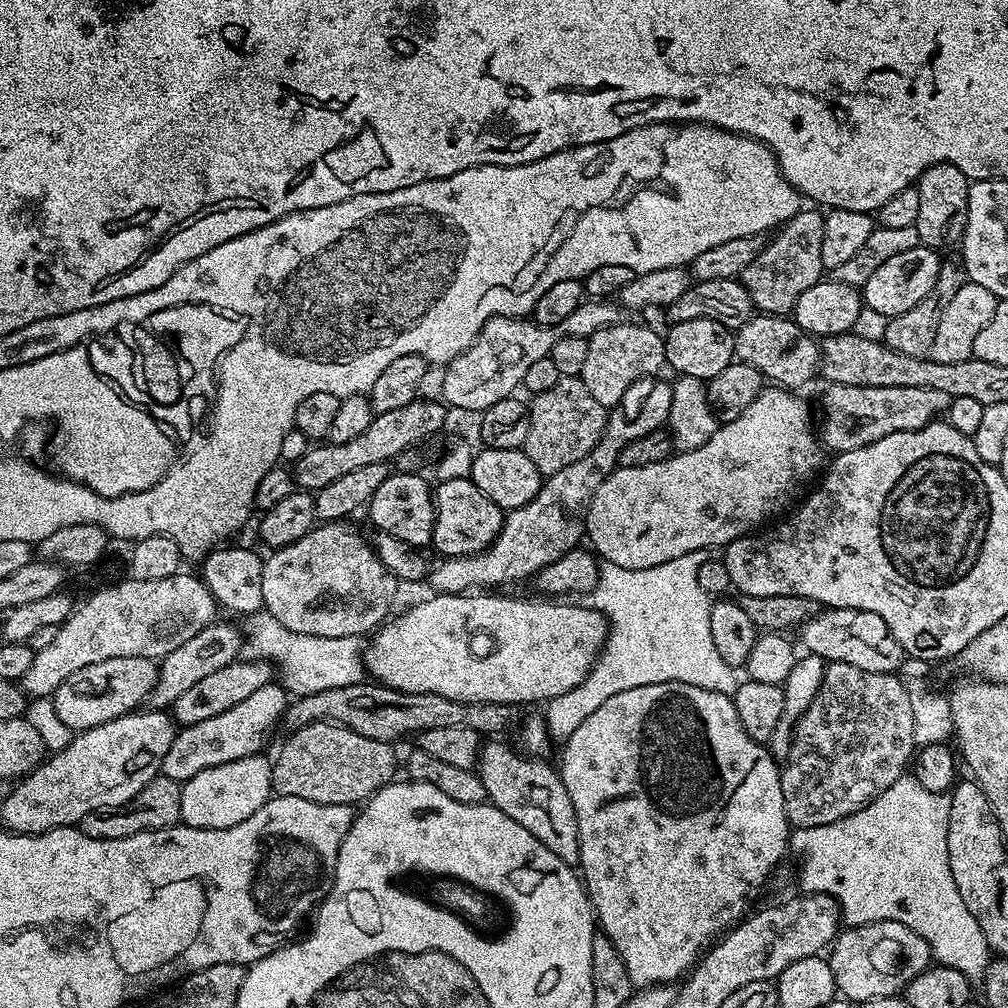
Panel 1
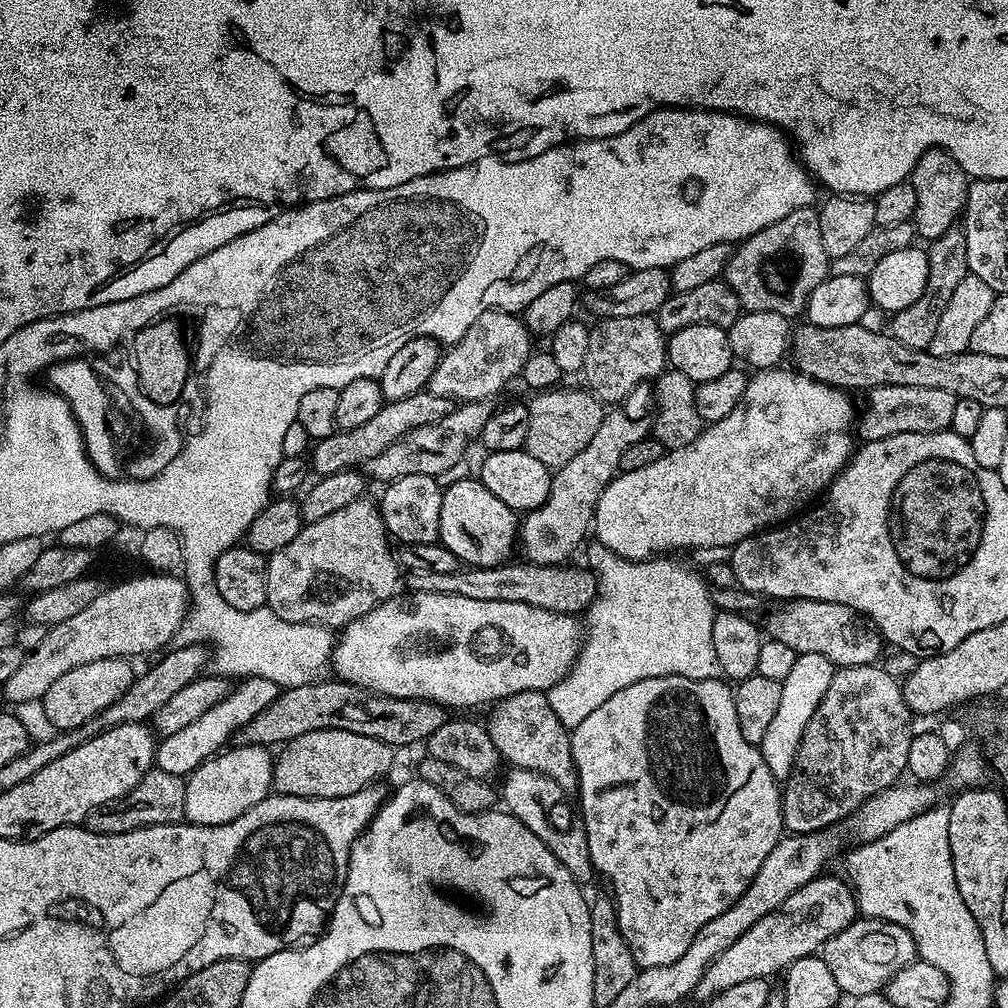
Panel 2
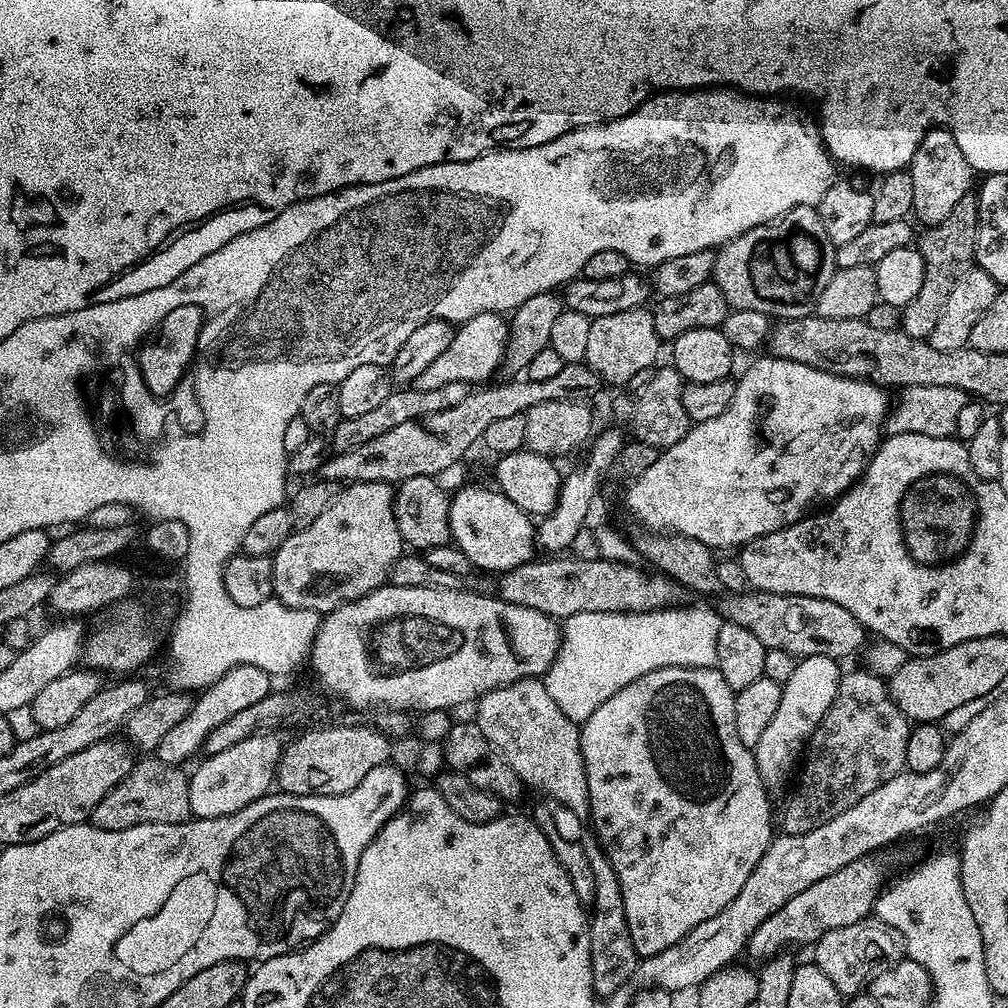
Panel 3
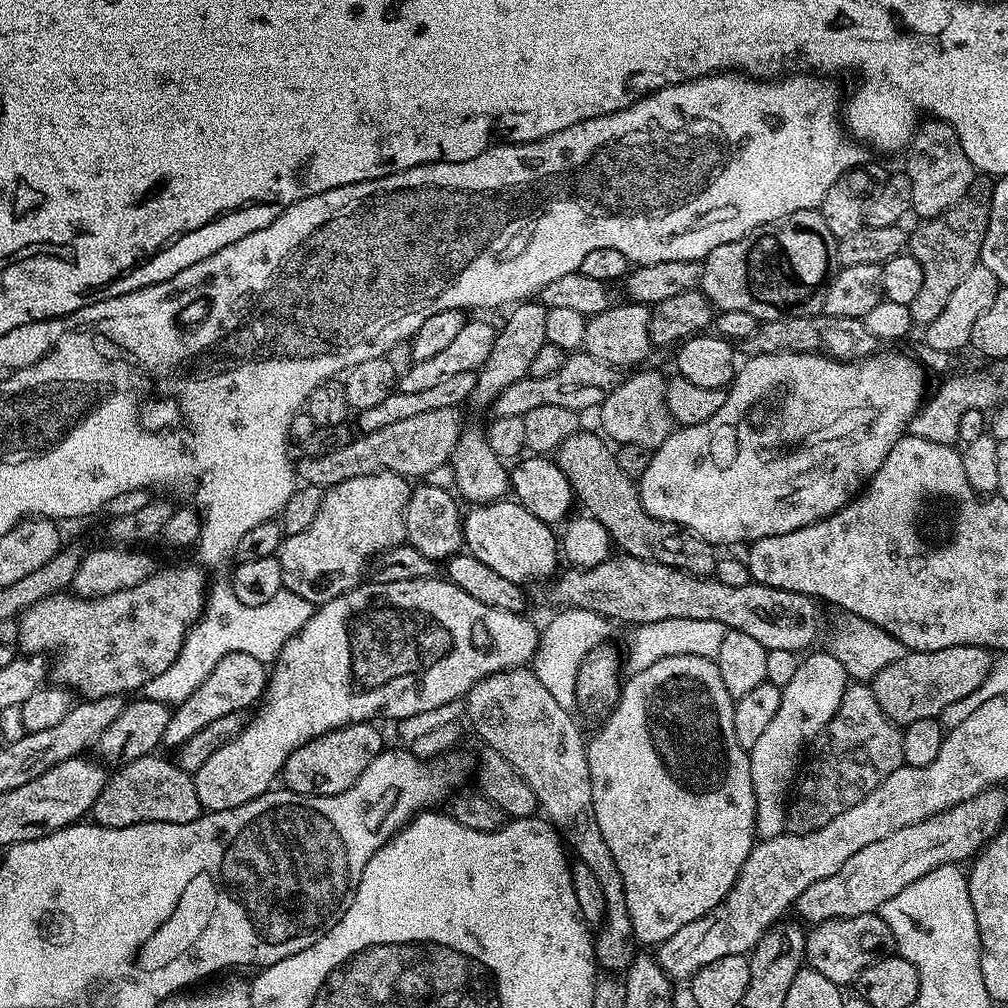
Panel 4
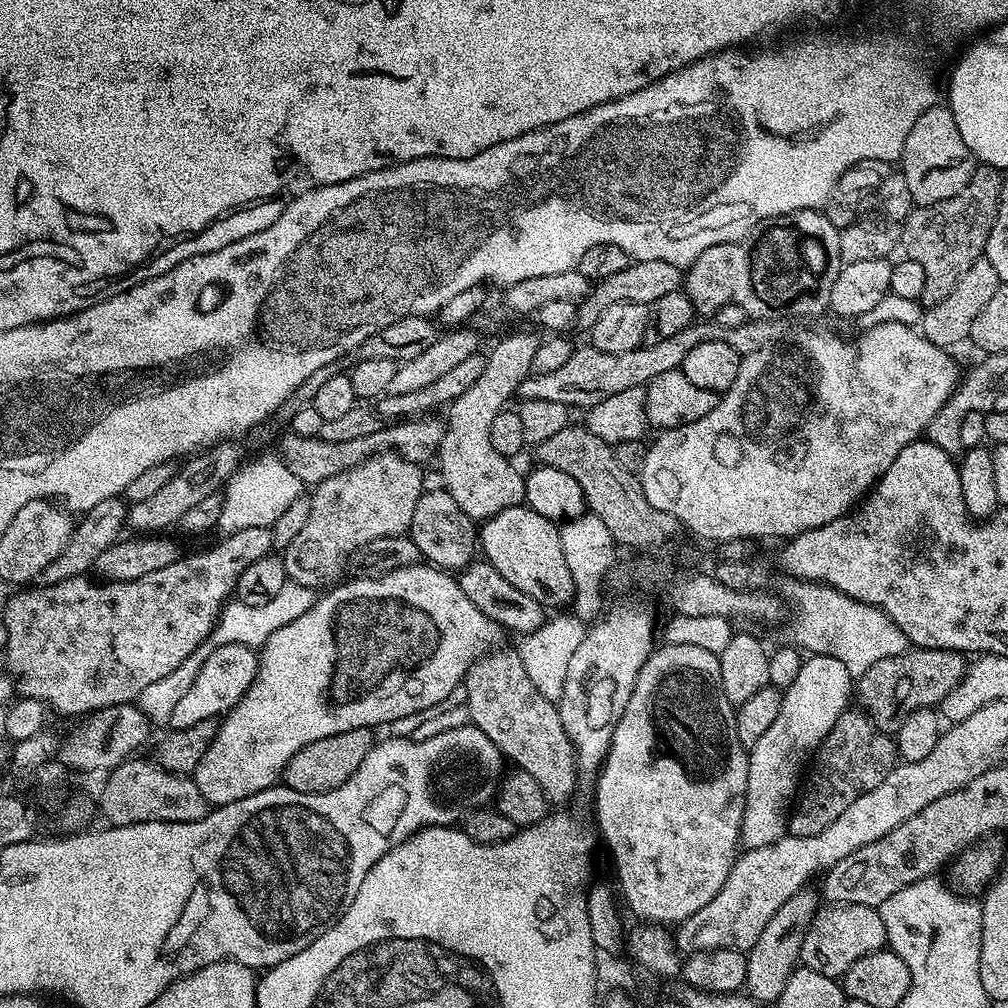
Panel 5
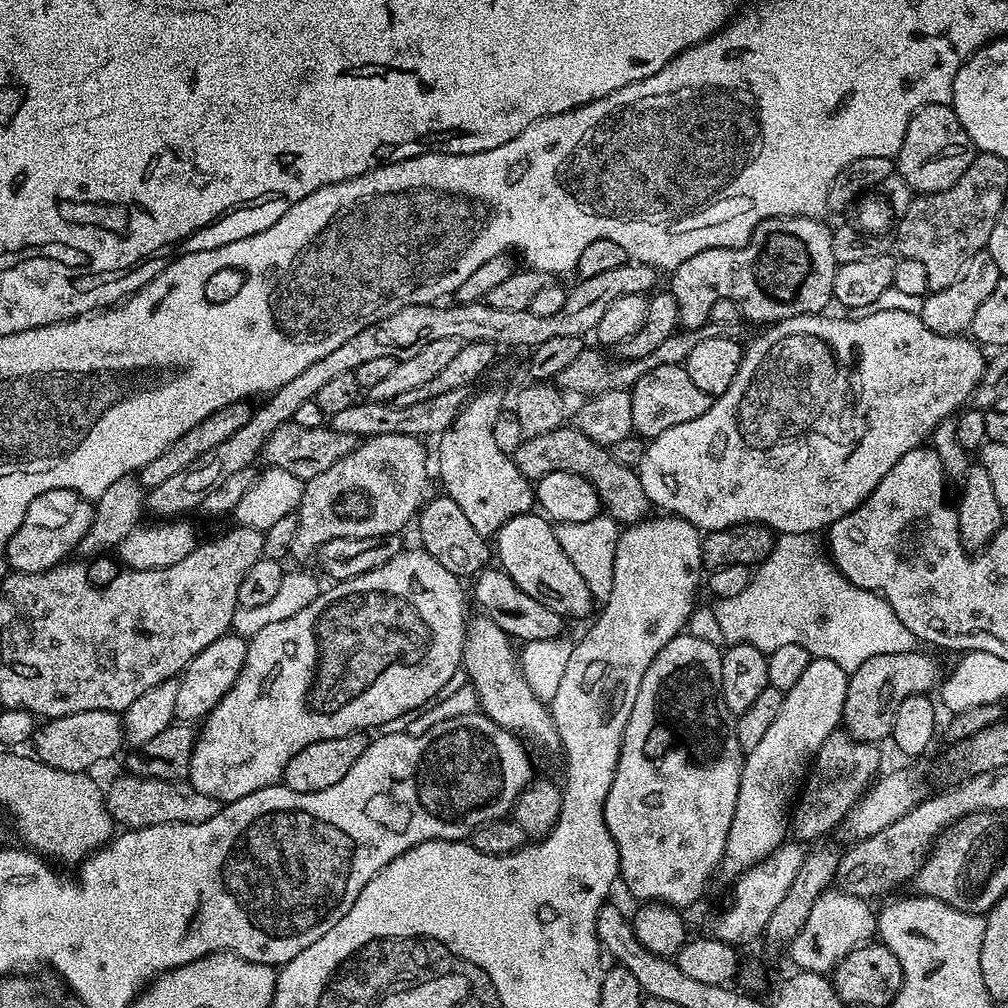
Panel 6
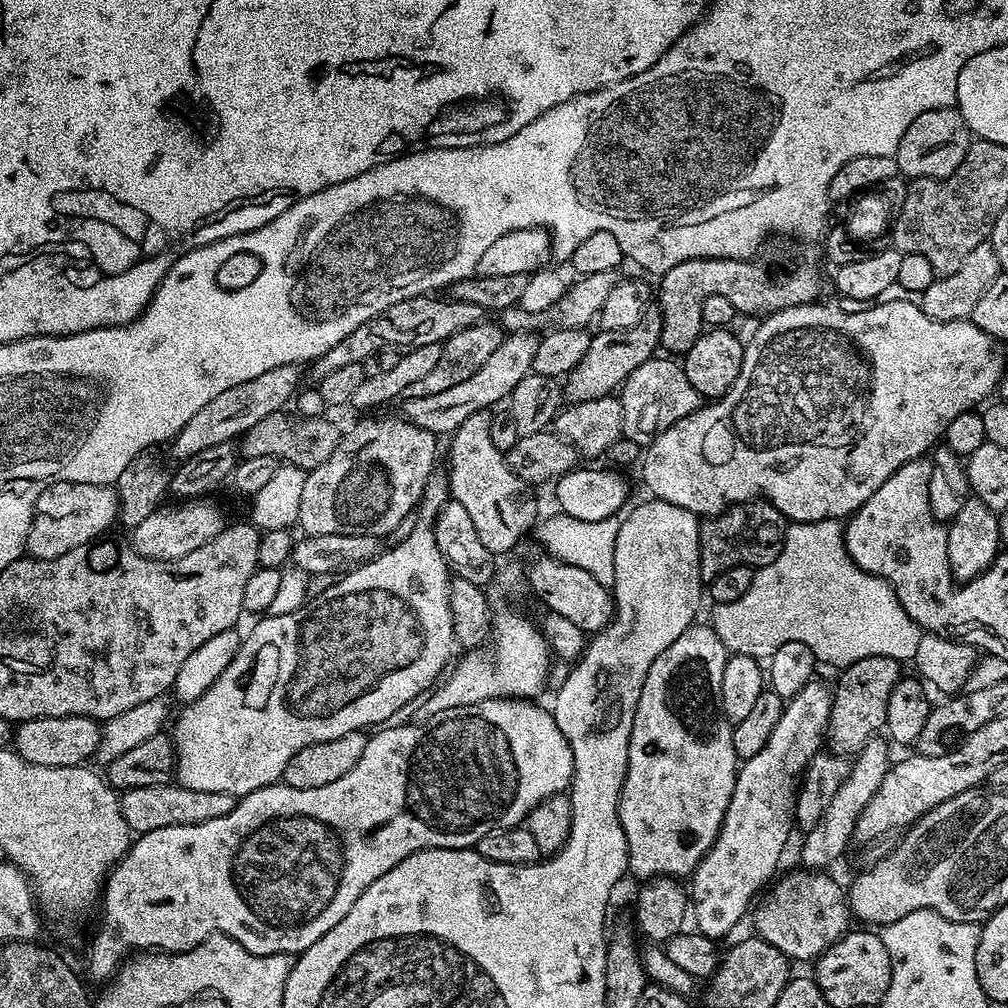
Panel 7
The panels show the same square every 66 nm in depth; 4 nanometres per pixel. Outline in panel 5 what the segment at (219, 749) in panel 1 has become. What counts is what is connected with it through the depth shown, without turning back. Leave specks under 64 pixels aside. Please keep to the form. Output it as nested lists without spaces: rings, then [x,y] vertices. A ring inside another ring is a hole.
[[[218,644],[205,655],[202,666],[191,684],[190,690],[178,701],[178,706],[170,714],[167,727],[186,730],[186,726],[195,726],[198,722],[215,720],[232,711],[242,694],[250,690],[260,668],[257,649],[241,644]]]

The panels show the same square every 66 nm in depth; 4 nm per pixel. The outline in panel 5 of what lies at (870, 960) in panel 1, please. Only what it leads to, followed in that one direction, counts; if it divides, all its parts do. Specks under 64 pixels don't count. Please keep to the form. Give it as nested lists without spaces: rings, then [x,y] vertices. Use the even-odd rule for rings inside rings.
[[[861,904],[824,906],[813,918],[806,934],[806,942],[802,942],[800,964],[810,970],[818,970],[818,974],[826,974],[826,978],[839,981],[846,970],[850,970],[854,962],[858,962],[858,958],[881,951],[887,942],[886,926],[877,909]]]

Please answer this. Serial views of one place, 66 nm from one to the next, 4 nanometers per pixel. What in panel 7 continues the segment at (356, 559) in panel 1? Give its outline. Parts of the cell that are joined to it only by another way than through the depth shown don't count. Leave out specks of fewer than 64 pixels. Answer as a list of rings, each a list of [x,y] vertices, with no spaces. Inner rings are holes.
[[[384,414],[373,415],[376,416],[373,420],[360,420],[349,432],[345,431],[334,454],[330,454],[322,466],[311,469],[305,475],[298,521],[298,528],[301,528],[300,532],[305,537],[340,534],[384,538],[387,532],[394,531],[408,515],[408,519],[413,515],[422,498],[422,490],[437,467],[438,437],[430,430],[414,426],[403,415],[380,415]]]

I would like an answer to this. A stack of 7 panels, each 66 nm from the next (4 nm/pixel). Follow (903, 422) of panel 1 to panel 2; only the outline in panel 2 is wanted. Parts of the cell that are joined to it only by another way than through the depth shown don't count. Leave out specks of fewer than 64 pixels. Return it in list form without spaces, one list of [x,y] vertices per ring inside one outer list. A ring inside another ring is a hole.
[[[882,386],[871,389],[867,396],[864,413],[858,416],[858,436],[864,442],[890,438],[894,434],[949,431],[958,399],[950,390],[934,390],[927,386]]]

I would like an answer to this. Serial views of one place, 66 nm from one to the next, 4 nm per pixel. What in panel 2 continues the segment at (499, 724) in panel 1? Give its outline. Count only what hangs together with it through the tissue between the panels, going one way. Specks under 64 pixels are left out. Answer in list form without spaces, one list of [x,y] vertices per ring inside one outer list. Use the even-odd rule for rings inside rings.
[[[321,678],[314,684],[298,686],[297,688],[286,688],[279,696],[262,710],[262,714],[257,714],[255,718],[250,718],[246,726],[242,726],[236,731],[234,740],[239,746],[283,746],[289,744],[294,738],[302,734],[310,734],[310,730],[350,730],[354,734],[366,734],[366,738],[378,738],[378,742],[386,742],[392,745],[393,749],[400,750],[407,744],[427,742],[440,726],[450,718],[449,709],[443,704],[435,704],[429,700],[419,700],[418,698],[394,698],[393,696],[383,696],[377,692],[367,692],[364,688],[359,688],[356,684],[348,684],[339,678]]]

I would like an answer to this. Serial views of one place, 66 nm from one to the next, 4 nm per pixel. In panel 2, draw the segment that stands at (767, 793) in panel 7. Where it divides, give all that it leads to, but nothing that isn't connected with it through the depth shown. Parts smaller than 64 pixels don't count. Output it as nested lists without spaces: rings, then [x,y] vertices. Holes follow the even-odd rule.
[[[799,653],[794,662],[794,670],[786,674],[782,682],[782,699],[778,705],[778,711],[770,721],[770,727],[762,737],[758,745],[762,758],[766,758],[766,766],[774,774],[778,782],[788,779],[790,770],[796,761],[798,746],[802,742],[802,734],[806,734],[806,725],[810,718],[814,718],[814,710],[818,710],[818,702],[826,695],[826,689],[830,686],[830,678],[834,678],[837,665],[830,662],[830,658],[822,658],[822,654]]]

